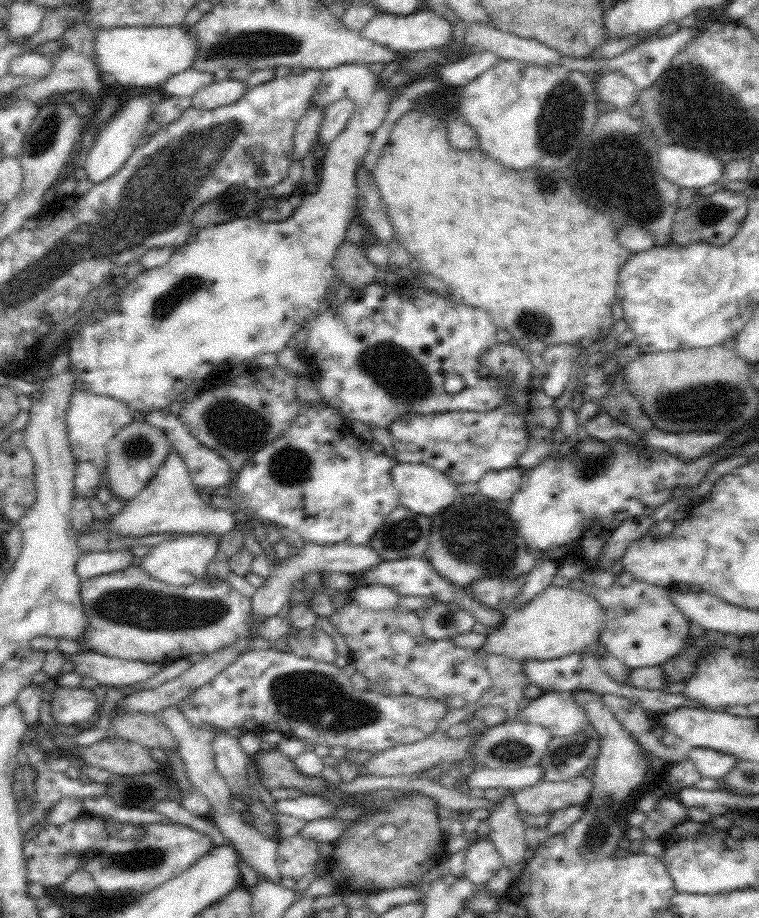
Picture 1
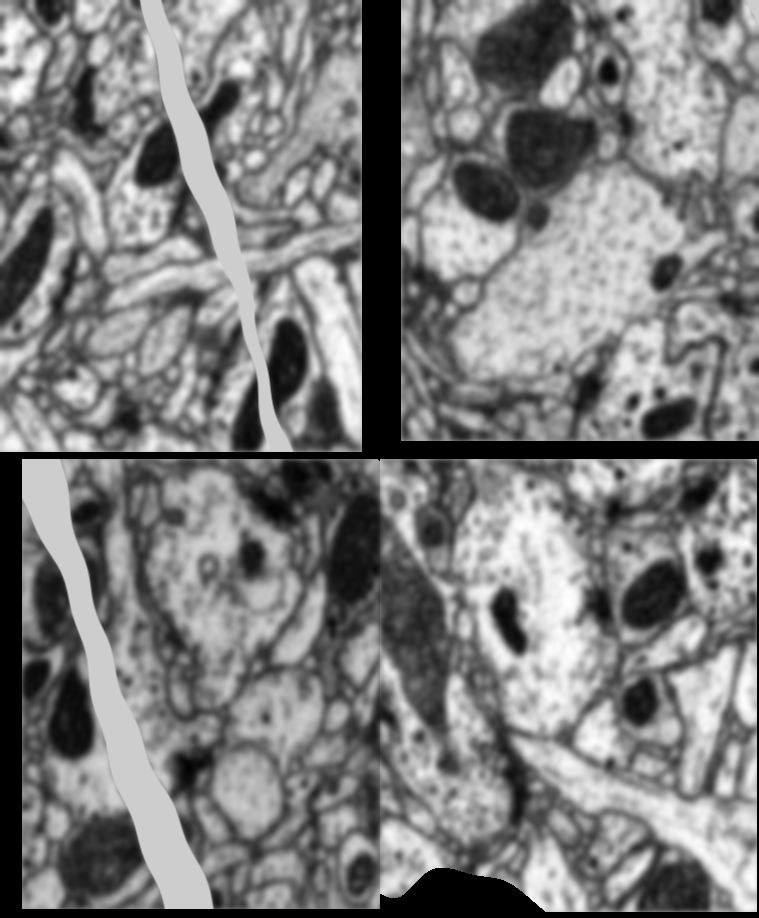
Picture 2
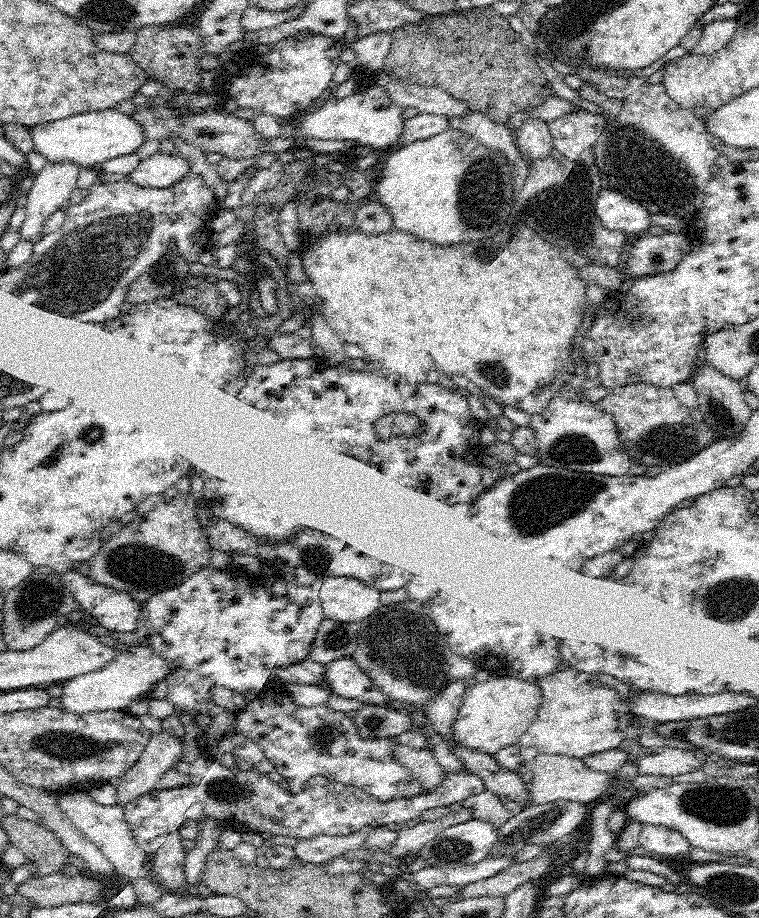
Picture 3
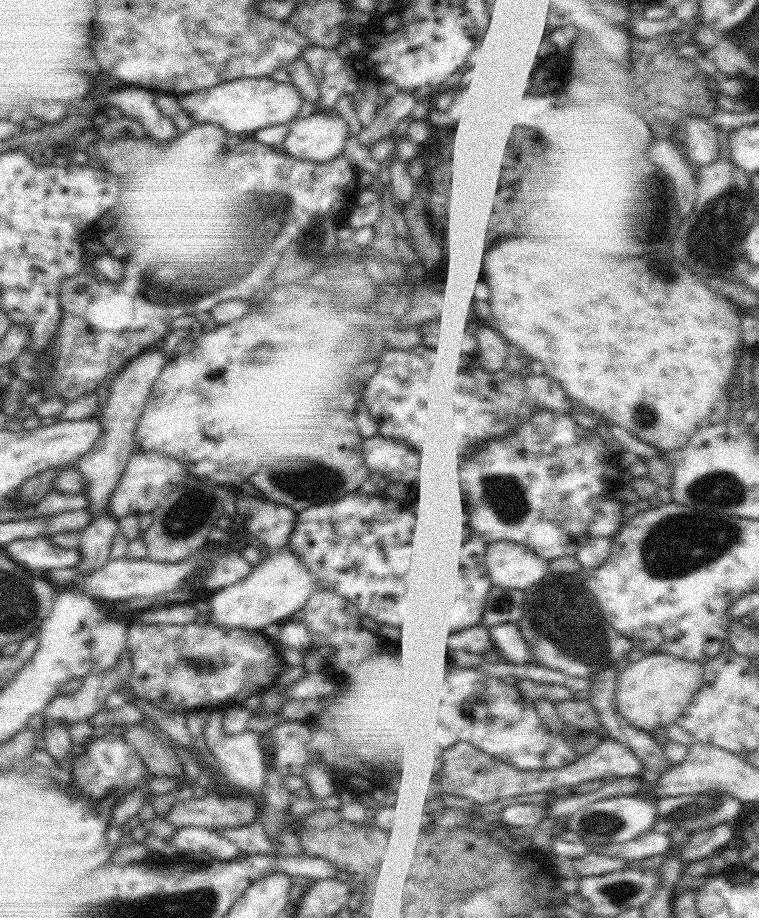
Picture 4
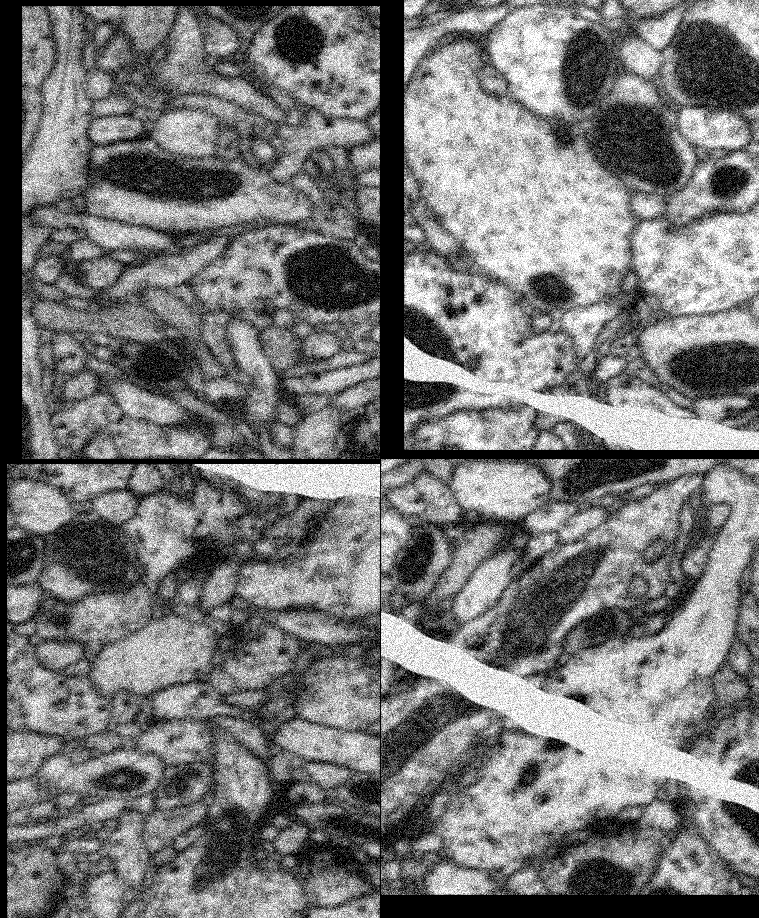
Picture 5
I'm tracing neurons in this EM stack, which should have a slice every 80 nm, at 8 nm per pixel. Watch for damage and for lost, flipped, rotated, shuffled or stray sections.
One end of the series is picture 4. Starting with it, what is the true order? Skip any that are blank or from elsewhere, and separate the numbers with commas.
4, 3, 2, 1, 5

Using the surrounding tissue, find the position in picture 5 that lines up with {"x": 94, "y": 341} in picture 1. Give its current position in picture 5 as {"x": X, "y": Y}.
{"x": 456, "y": 813}

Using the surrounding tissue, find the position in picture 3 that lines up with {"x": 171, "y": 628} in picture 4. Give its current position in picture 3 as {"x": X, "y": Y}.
{"x": 34, "y": 713}

